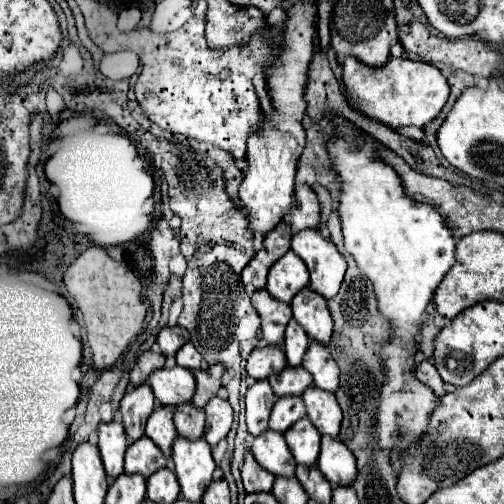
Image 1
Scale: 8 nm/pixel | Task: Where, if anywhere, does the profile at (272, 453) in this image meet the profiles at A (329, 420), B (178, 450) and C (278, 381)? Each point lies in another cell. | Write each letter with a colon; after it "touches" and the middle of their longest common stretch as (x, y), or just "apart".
A: apart
B: apart
C: apart

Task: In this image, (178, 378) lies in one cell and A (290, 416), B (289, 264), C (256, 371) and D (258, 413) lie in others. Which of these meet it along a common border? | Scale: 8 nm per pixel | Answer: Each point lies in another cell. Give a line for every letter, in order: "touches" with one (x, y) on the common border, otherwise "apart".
A: apart
B: apart
C: apart
D: apart

